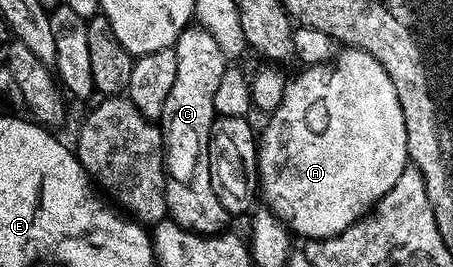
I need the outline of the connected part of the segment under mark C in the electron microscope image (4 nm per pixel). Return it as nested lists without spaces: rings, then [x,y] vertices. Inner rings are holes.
[[[190,25],[182,31],[177,42],[172,46],[177,58],[175,82],[167,101],[163,101],[163,113],[159,120],[161,143],[165,147],[165,196],[167,197],[167,215],[180,227],[195,231],[198,235],[215,235],[226,230],[225,222],[231,219],[229,212],[223,209],[215,189],[211,185],[211,165],[209,164],[209,131],[217,115],[215,93],[219,90],[219,81],[227,66],[227,57],[215,45],[215,39],[199,25]]]

